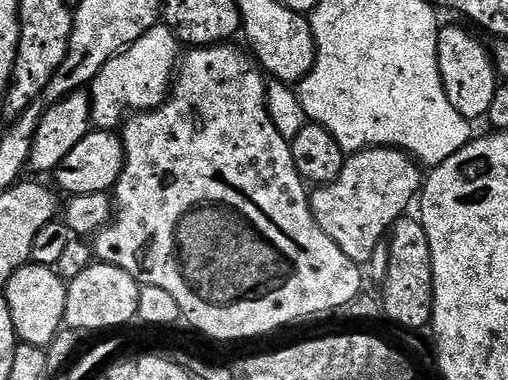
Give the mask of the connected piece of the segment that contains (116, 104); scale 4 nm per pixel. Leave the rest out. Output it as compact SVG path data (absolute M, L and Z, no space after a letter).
M158 24L152 26L139 41L132 42L125 50L117 53L106 66L96 71L91 83L92 125L99 130L116 131L126 116L134 112L156 111L170 97L171 87L175 82L175 71L179 66L177 46L179 47L179 39L176 33L168 25Z

